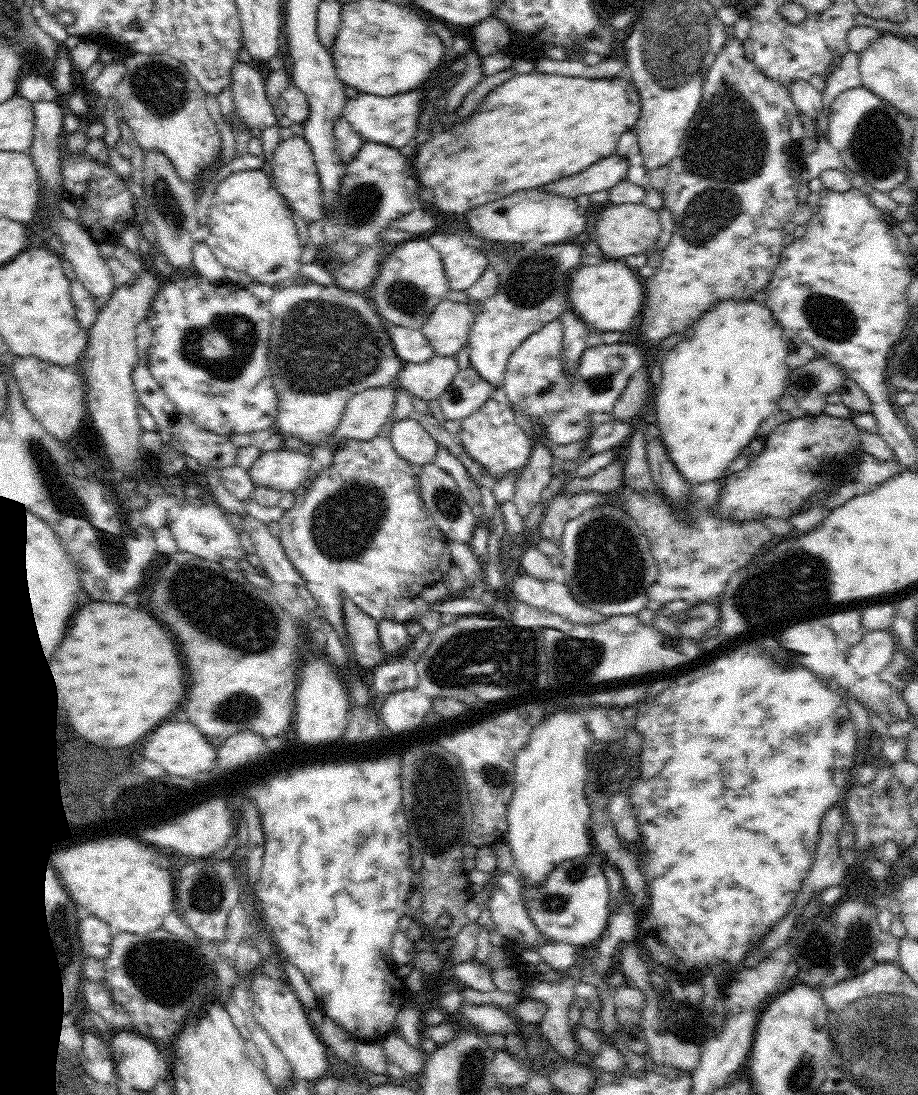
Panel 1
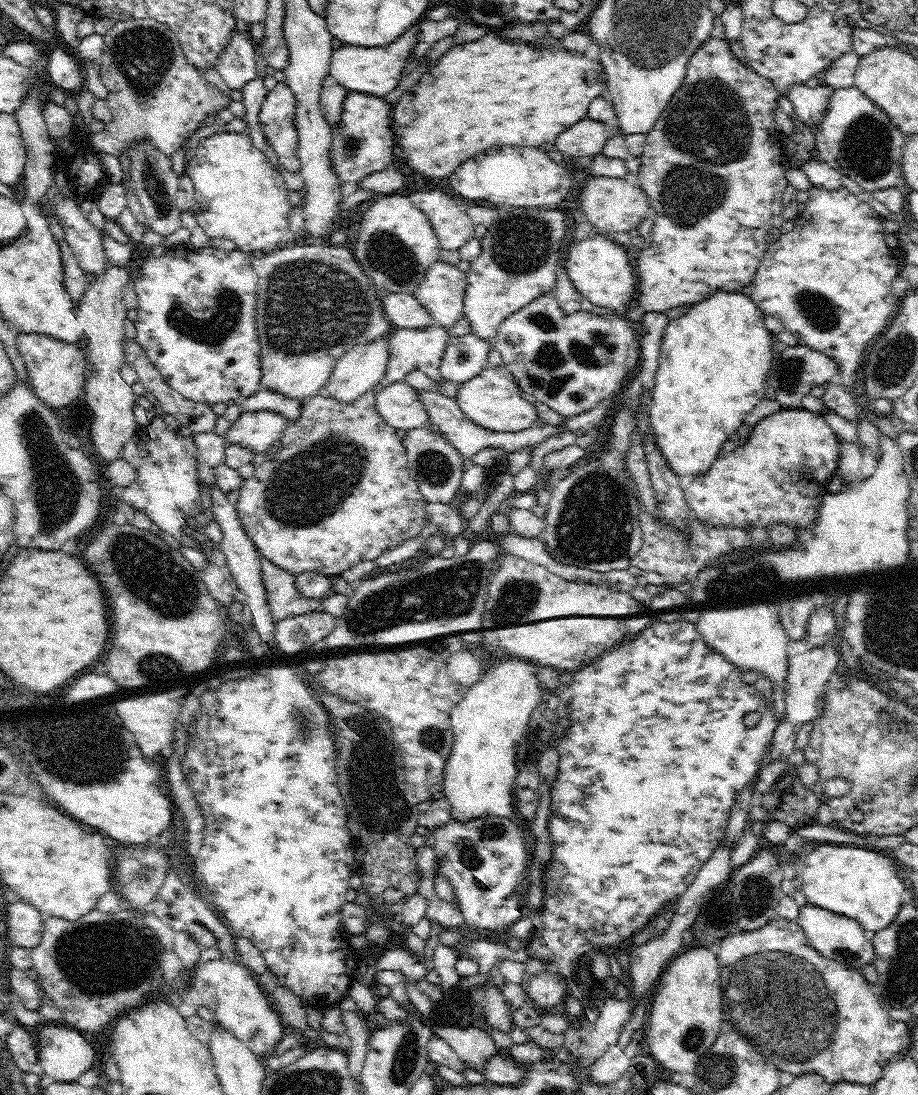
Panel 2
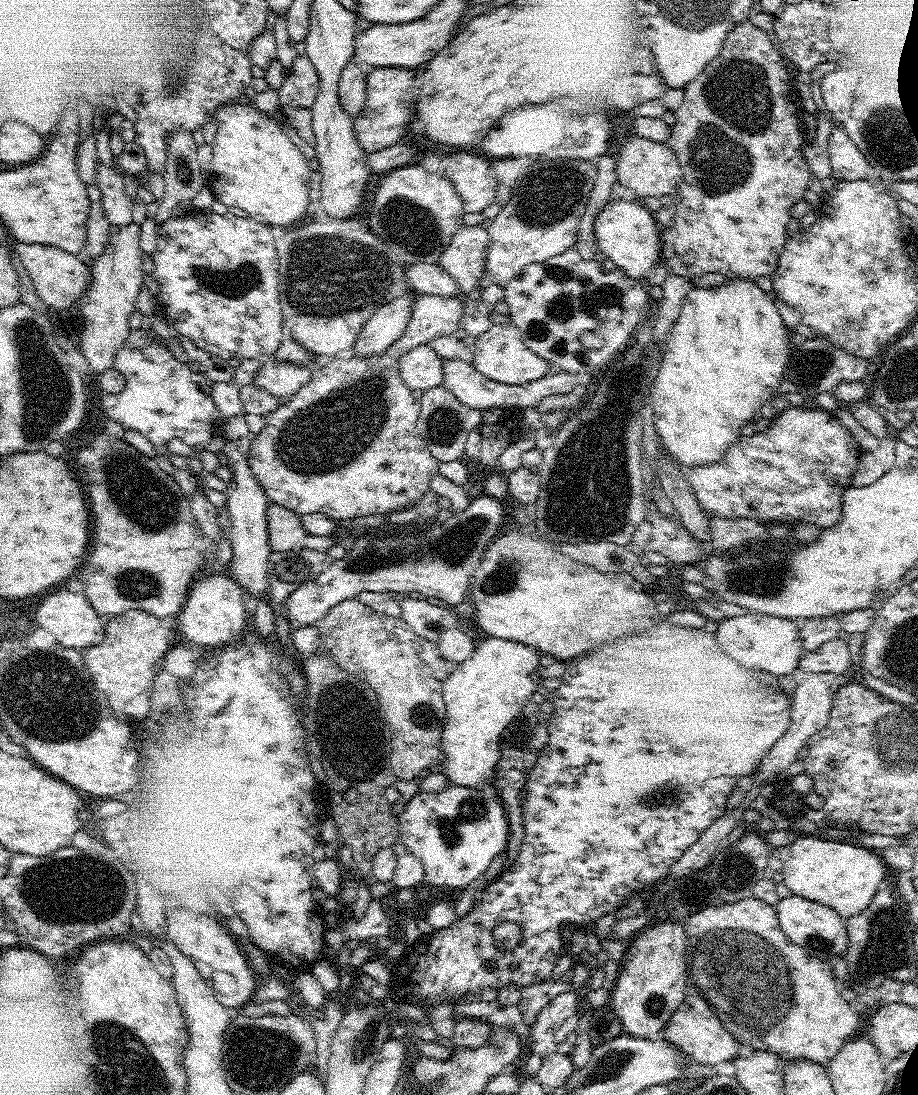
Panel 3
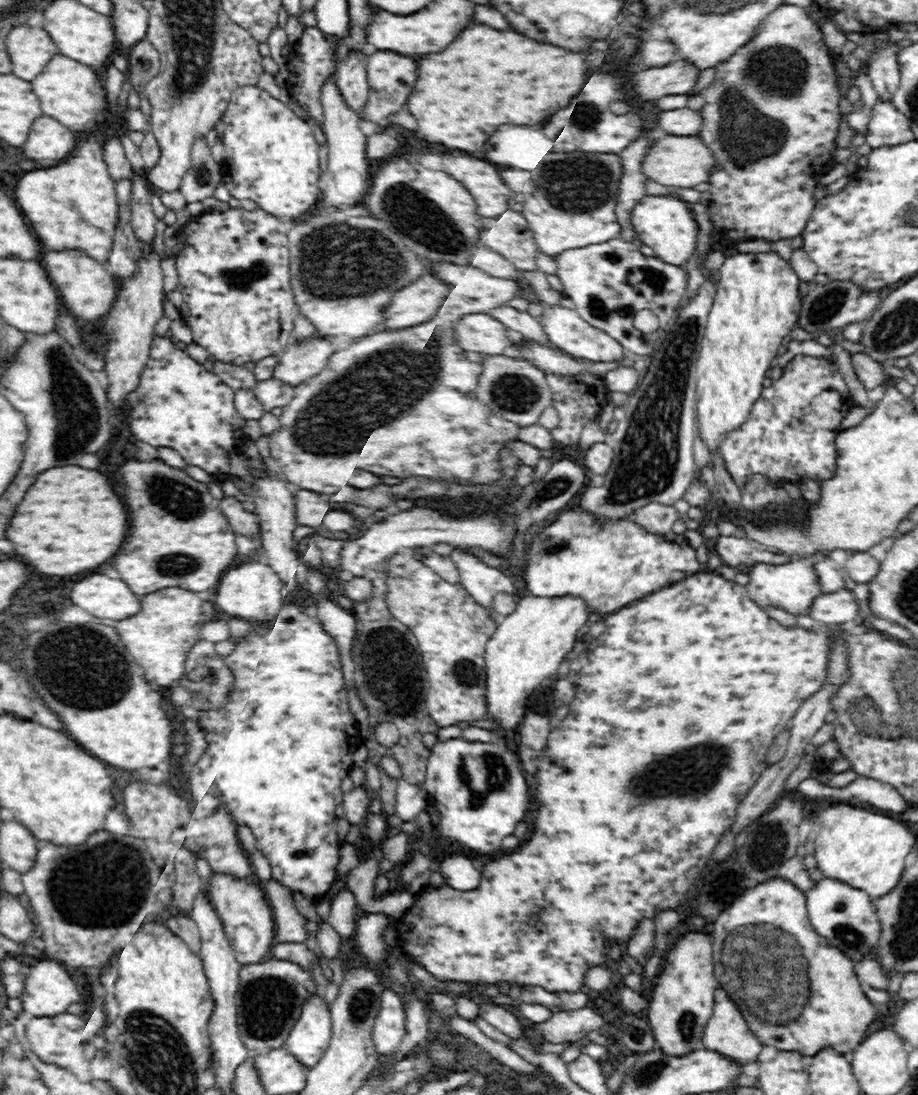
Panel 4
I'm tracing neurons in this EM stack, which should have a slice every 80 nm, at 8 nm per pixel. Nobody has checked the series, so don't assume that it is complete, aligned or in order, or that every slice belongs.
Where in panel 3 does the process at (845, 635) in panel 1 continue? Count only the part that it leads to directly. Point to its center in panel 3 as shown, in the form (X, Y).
(818, 633)

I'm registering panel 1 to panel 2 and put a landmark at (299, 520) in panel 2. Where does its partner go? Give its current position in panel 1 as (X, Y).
(343, 551)

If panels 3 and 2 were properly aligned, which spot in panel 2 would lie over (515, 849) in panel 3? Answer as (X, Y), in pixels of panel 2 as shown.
(532, 873)

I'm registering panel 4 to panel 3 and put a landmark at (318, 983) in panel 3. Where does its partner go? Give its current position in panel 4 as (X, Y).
(329, 923)

